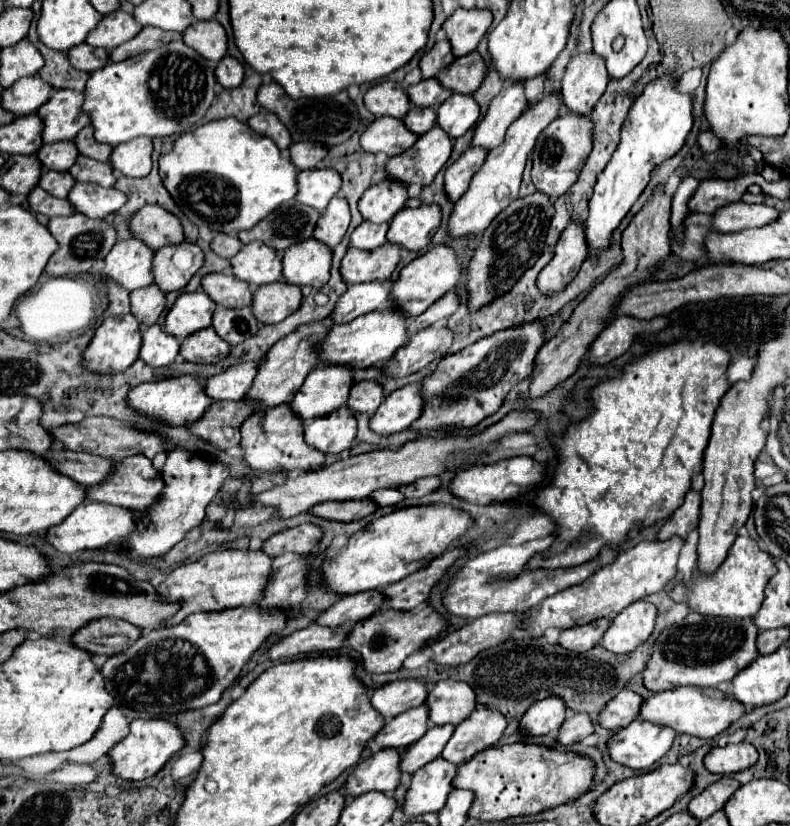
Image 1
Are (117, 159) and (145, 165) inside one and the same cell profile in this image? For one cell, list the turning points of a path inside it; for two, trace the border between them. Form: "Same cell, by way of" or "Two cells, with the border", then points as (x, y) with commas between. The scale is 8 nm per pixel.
Same cell, by way of (135, 155)

